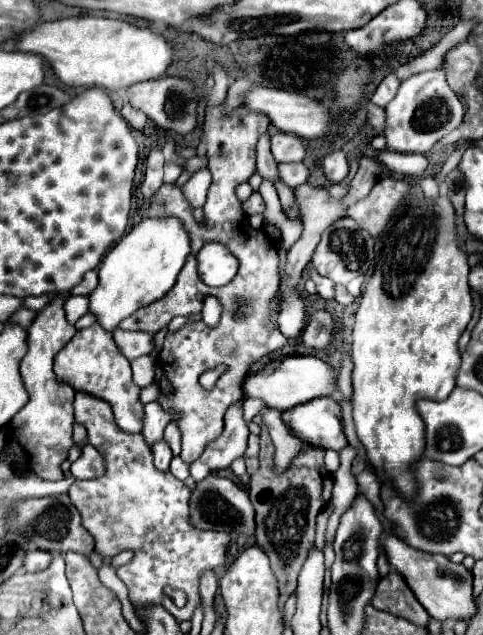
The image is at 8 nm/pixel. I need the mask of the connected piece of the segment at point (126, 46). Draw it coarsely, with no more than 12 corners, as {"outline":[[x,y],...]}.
{"outline":[[95,16],[43,22],[17,48],[67,86],[157,80],[175,46]]}

